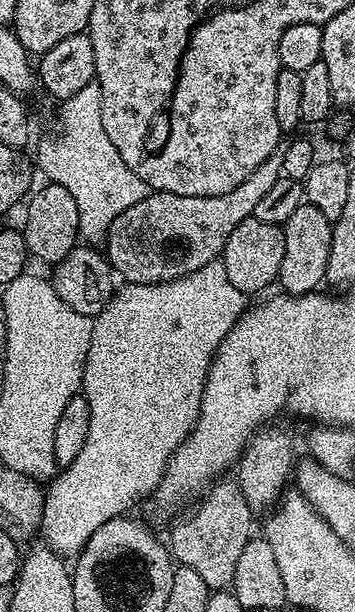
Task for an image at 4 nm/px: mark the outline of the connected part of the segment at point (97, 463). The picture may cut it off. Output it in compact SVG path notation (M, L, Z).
M215 260L205 267L198 268L197 271L190 272L181 278L170 280L166 283L158 284L124 284L113 293L106 308L92 318L92 331L90 332L90 352L86 352L86 368L84 369L84 385L82 396L90 404L90 436L86 436L86 444L82 444L82 452L78 452L78 457L74 464L63 467L54 478L47 483L44 493L44 511L42 512L39 533L44 533L43 541L51 550L56 551L61 556L78 556L84 550L84 546L110 520L127 515L128 510L139 498L144 498L147 494L157 493L160 481L164 475L164 470L168 466L168 461L174 456L174 452L191 435L193 428L202 408L202 392L208 379L208 369L212 363L212 357L218 352L222 340L234 328L234 324L240 319L241 314L246 309L246 296L234 284L230 284L230 276L226 276L226 268L223 261Z

